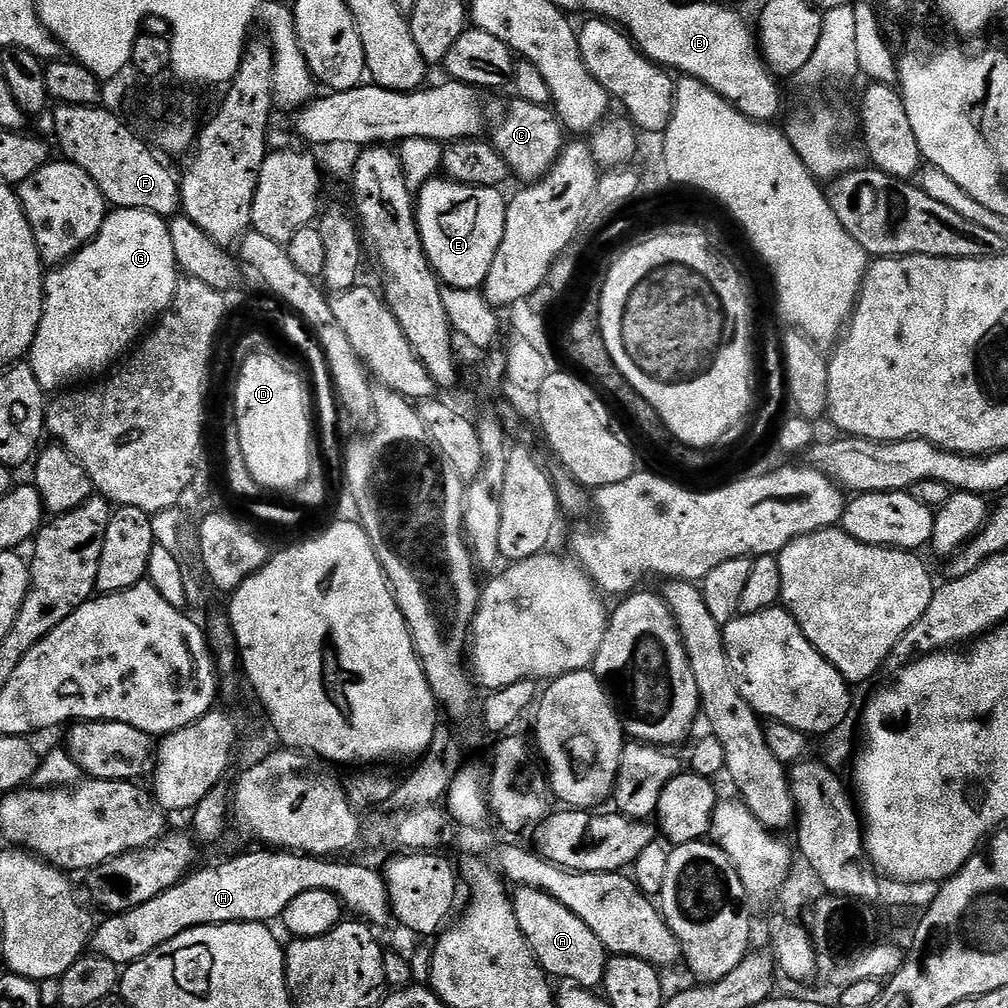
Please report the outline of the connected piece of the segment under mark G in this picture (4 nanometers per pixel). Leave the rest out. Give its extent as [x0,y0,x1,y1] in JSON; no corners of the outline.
[26,208,178,394]

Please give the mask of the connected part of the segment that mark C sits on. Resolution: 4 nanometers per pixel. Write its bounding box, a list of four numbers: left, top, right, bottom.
[486,98,566,185]

